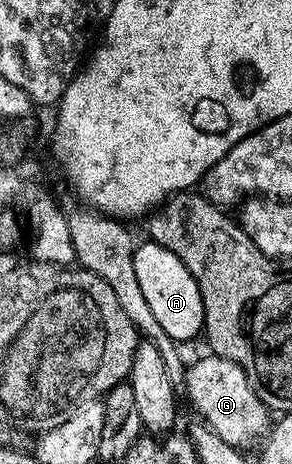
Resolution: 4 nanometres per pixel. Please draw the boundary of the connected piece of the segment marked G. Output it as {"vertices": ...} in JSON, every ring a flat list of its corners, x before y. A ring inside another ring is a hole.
{"vertices":[[212,352,206,355,206,358,199,359,194,366,192,363,185,371,184,385,189,386,189,402,197,409,196,417,219,432,227,444,238,448,256,447,271,429,269,407,263,404,263,400,259,400,239,364]]}

